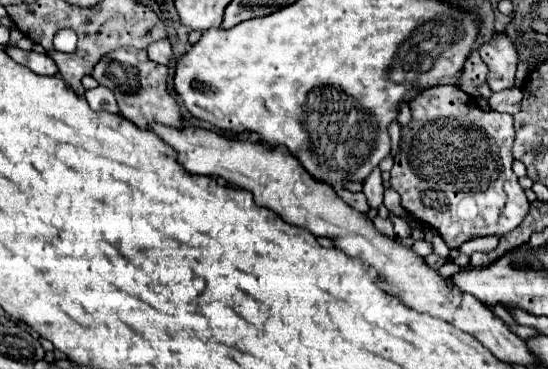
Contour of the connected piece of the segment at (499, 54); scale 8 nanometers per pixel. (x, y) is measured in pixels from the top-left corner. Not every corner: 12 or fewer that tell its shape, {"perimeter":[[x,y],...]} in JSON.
{"perimeter":[[499,32],[477,50],[489,68],[491,90],[511,88],[519,60]]}

